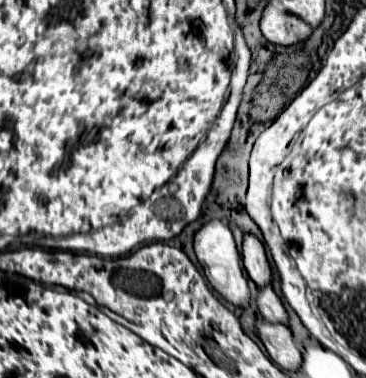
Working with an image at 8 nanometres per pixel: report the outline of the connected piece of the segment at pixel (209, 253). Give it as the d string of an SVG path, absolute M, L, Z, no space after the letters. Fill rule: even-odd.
M217 218L205 222L193 236L193 248L197 254L199 264L203 266L203 272L209 280L209 284L221 294L225 296L231 304L235 306L245 306L249 302L249 288L247 288L247 280L243 276L243 264L241 264L241 254L235 246L233 234L229 230L229 226Z

